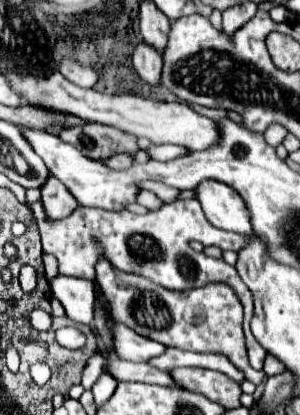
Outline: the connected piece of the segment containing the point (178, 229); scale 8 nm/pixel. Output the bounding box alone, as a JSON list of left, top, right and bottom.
[36,199,266,370]

